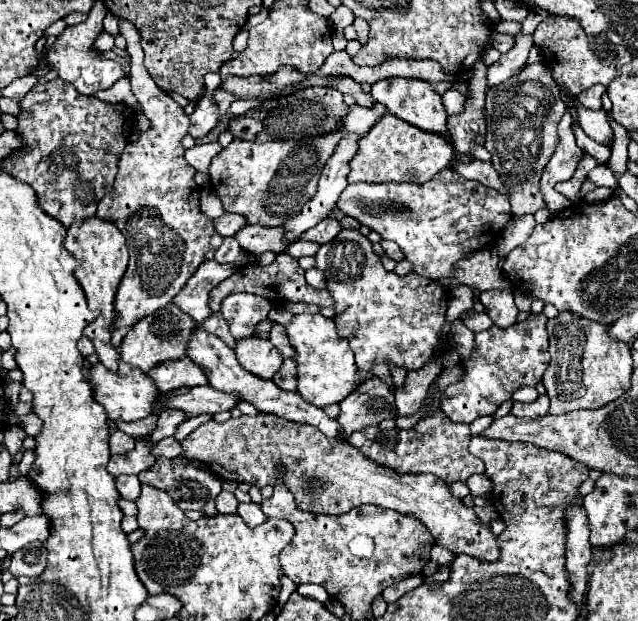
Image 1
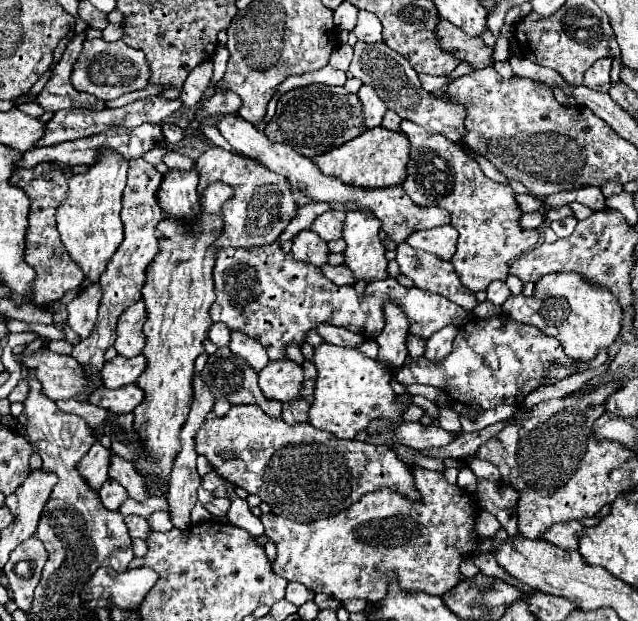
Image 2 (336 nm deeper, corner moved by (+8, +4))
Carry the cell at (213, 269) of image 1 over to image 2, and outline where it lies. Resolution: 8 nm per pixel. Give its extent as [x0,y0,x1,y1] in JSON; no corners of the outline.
[208,323,230,347]

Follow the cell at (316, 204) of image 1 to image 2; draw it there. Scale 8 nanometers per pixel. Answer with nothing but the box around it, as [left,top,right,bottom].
[358,85,388,129]

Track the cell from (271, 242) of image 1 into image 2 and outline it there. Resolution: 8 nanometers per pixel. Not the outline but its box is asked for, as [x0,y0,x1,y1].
[292,231,328,267]

